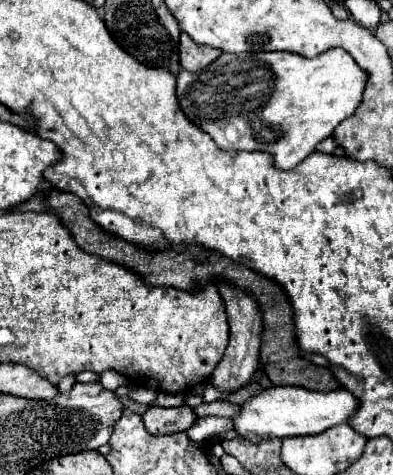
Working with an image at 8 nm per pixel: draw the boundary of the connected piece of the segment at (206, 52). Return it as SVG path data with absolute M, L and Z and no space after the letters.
M184 31L180 33L180 65L182 69L188 69L190 73L196 73L204 69L204 65L212 63L216 57L220 57L220 49L196 45Z

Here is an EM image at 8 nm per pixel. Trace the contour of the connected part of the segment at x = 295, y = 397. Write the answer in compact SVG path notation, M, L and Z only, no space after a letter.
M268 387L250 397L240 405L240 411L234 421L234 431L252 441L268 441L268 439L284 439L298 435L318 435L334 425L348 423L352 413L358 409L358 401L346 389L336 389L332 393L312 393L308 389L296 387Z

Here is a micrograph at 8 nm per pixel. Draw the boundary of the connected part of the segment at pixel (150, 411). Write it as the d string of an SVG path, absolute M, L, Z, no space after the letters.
M188 405L166 409L166 407L148 407L142 415L144 427L152 435L168 435L168 433L180 433L192 427L196 421L196 415Z

